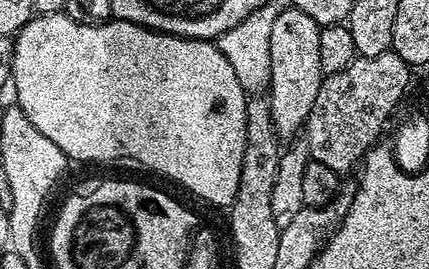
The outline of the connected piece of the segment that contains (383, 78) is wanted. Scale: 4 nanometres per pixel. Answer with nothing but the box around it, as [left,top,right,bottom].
[303,50,411,174]

